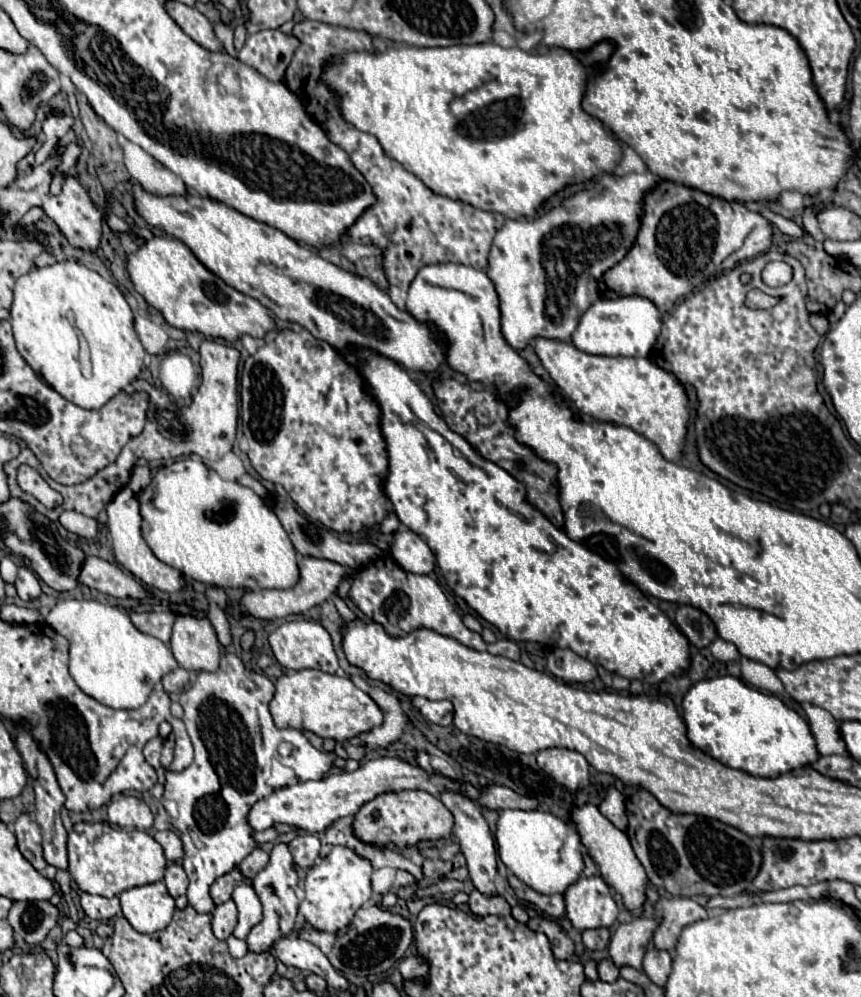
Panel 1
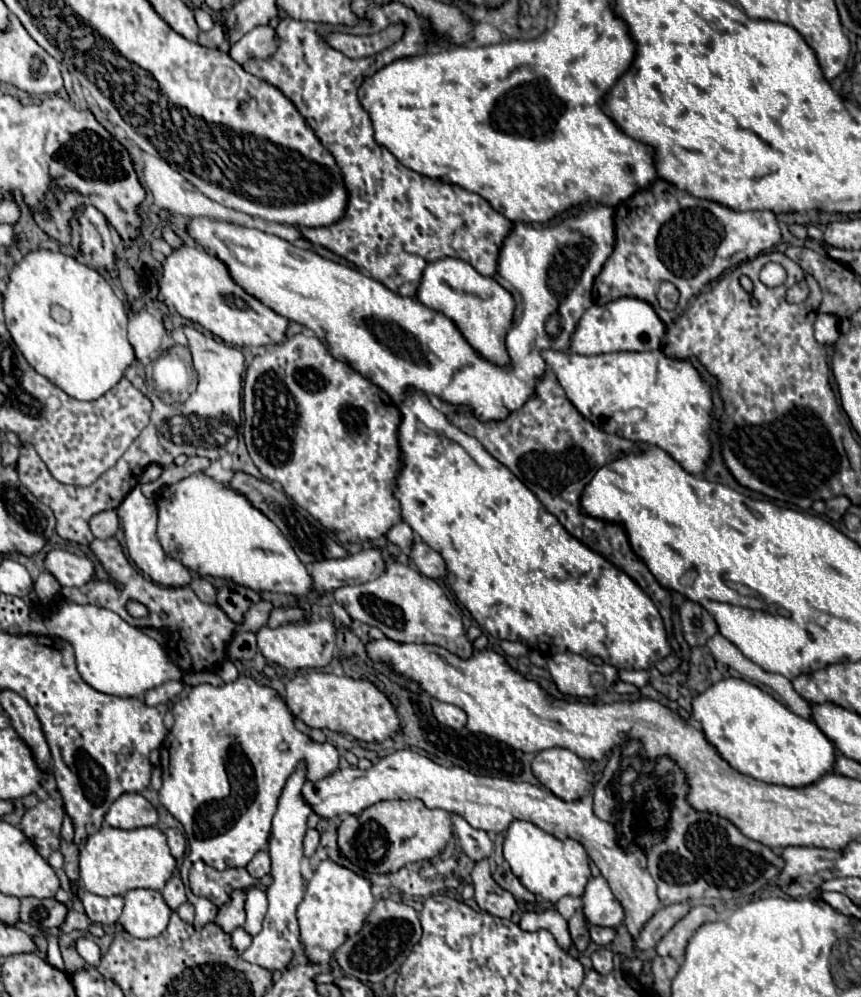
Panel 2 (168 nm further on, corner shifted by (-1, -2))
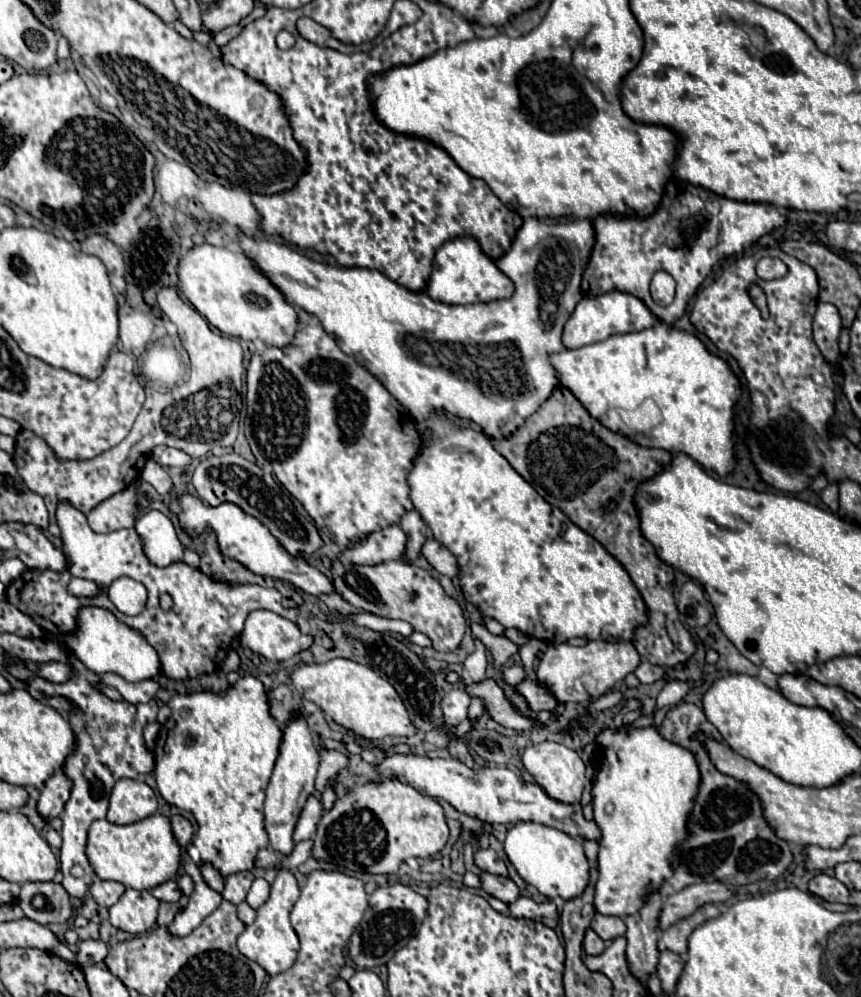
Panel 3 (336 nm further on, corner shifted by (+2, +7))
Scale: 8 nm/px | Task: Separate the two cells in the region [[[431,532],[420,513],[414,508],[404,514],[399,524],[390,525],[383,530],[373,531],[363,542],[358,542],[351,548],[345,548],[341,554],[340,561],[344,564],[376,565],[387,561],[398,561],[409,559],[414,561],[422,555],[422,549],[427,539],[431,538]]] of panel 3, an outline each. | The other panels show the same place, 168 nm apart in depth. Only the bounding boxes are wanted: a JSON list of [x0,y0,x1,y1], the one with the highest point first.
[[399,508,432,562],[340,524,408,565]]

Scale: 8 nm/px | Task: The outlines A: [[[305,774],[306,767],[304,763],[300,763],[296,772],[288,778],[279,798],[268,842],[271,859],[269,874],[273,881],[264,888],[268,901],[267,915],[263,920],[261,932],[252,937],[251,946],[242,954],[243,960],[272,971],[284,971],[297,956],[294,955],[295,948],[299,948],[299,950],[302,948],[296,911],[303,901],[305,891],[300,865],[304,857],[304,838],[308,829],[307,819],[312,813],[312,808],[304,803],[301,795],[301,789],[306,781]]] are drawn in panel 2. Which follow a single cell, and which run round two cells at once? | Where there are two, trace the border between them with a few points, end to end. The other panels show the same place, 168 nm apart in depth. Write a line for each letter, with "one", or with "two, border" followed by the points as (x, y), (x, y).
A: one

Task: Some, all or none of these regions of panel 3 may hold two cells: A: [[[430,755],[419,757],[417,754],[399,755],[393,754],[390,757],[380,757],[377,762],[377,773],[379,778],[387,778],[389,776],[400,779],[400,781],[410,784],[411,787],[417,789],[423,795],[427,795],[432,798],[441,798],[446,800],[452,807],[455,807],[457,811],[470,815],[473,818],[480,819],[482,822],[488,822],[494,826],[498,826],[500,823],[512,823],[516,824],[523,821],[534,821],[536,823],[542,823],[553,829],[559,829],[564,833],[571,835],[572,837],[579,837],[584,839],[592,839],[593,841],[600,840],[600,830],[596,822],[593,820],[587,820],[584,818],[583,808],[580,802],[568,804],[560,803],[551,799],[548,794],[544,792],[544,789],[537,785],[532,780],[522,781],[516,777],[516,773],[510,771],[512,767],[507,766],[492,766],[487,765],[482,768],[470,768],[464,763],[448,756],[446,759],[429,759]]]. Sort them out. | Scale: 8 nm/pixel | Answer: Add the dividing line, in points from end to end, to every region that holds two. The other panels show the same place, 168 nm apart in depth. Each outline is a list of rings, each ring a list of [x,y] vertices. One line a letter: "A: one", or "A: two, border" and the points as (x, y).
A: one

